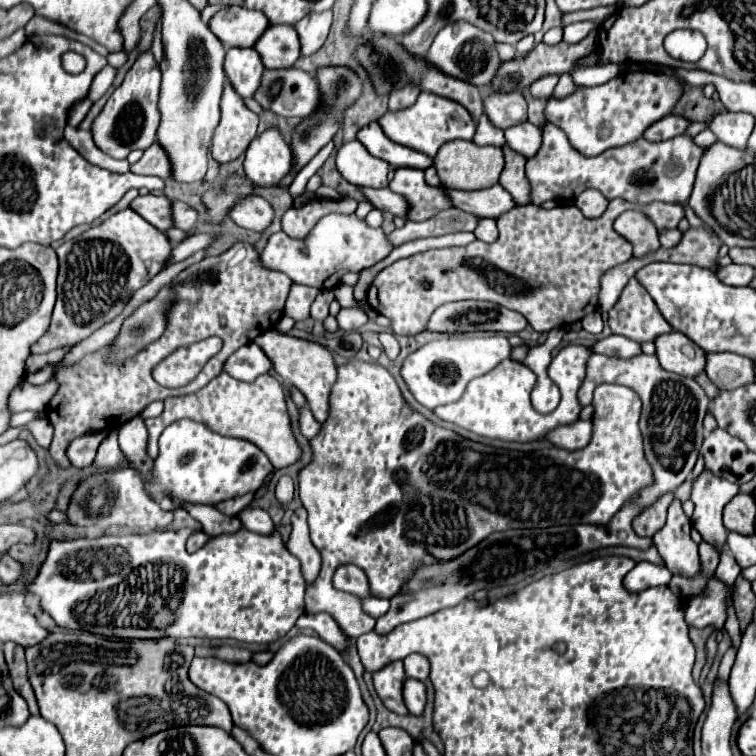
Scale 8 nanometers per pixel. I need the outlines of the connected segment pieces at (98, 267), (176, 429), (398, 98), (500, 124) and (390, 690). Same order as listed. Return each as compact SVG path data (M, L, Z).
M127 208L109 216L99 226L91 226L81 236L63 242L57 252L57 304L51 326L35 344L31 344L33 354L45 354L61 346L73 346L119 316L131 294L145 286L167 262L171 254L171 242L161 230Z
M179 420L167 426L159 438L159 456L153 466L153 482L147 482L145 478L143 482L155 500L171 496L175 506L181 508L183 502L217 504L247 492L255 492L271 470L273 466L267 456L251 442L225 438L199 422Z
M409 82L409 84L405 84L403 88L391 92L389 110L399 110L399 108L407 108L407 106L411 106L411 104L417 100L419 92L421 92L419 84L413 84L413 82Z
M491 92L483 106L491 124L501 130L527 120L527 102L521 92Z
M393 662L373 674L373 682L375 682L375 690L377 690L379 698L391 712L397 712L397 714L409 714L409 710L403 702L405 678L407 676L403 670L403 662Z

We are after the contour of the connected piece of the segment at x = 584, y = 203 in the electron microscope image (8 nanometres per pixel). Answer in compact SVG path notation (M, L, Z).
M587 190L587 192L581 192L577 198L575 198L575 206L587 216L587 218L599 218L607 206L609 206L609 200L595 192L595 190Z

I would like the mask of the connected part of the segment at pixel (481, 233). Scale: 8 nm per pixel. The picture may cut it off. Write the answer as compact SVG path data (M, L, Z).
M481 218L479 220L479 226L475 230L475 236L487 244L495 242L497 240L497 224L493 218Z

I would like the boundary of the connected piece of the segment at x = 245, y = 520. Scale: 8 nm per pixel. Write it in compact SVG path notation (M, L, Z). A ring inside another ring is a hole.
M245 508L243 512L237 514L237 518L241 520L243 528L251 530L251 532L257 532L257 534L271 534L273 532L273 522L269 518L269 514L263 510L263 508Z

